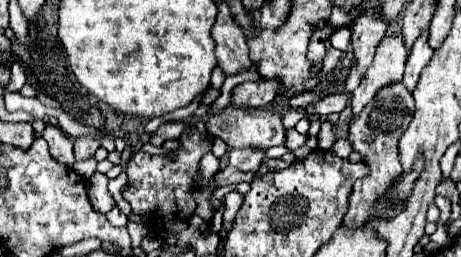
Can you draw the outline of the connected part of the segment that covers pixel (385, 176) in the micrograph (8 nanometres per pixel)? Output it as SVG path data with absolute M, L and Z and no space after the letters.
M396 81L394 85L386 85L386 89L380 89L378 97L374 97L374 101L370 101L370 105L366 105L358 117L352 117L348 121L350 127L348 139L354 151L366 157L370 173L354 183L354 191L350 195L350 209L344 215L346 225L362 225L370 205L384 193L386 185L390 185L402 173L402 163L398 161L398 139L406 131L412 113L414 113L412 93L406 89L406 85Z

